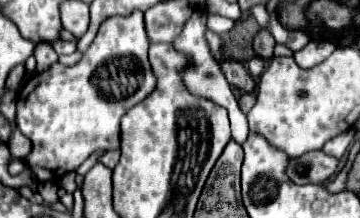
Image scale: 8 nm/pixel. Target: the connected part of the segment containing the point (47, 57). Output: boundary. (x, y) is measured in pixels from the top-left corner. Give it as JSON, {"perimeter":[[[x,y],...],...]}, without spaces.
{"perimeter":[[[40,43],[40,45],[34,49],[34,57],[36,57],[36,73],[46,71],[52,63],[58,61],[56,51],[54,51],[50,45],[44,45],[44,43]]]}

